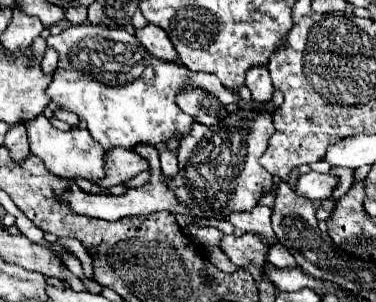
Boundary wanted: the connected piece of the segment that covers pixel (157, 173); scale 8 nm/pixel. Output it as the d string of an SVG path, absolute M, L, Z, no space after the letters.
M137 145L134 148L134 151L138 152L138 154L146 158L148 162L152 164L152 170L150 170L150 172L152 172L152 180L150 180L148 184L144 184L144 186L140 186L140 188L130 188L124 196L96 196L96 194L84 192L78 184L72 182L72 186L68 188L68 192L58 194L54 200L60 202L60 204L64 204L64 206L68 206L72 212L78 212L78 214L84 214L84 216L92 216L92 218L102 218L102 220L120 220L120 218L124 218L124 216L132 216L132 214L148 214L148 212L158 212L158 210L170 210L170 212L178 212L178 214L188 214L188 216L192 216L192 214L188 212L188 208L184 208L184 204L180 204L180 202L176 200L176 196L172 196L172 192L168 192L168 188L164 188L164 184L162 184L158 150L150 145Z

